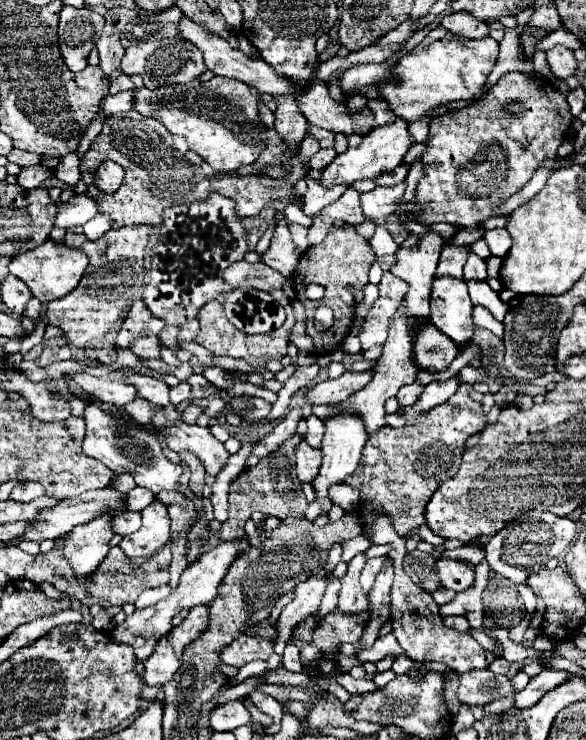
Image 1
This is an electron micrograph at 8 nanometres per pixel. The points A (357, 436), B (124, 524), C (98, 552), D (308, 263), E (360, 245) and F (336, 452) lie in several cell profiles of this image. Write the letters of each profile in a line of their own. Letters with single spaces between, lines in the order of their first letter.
A F
B
C
D E

